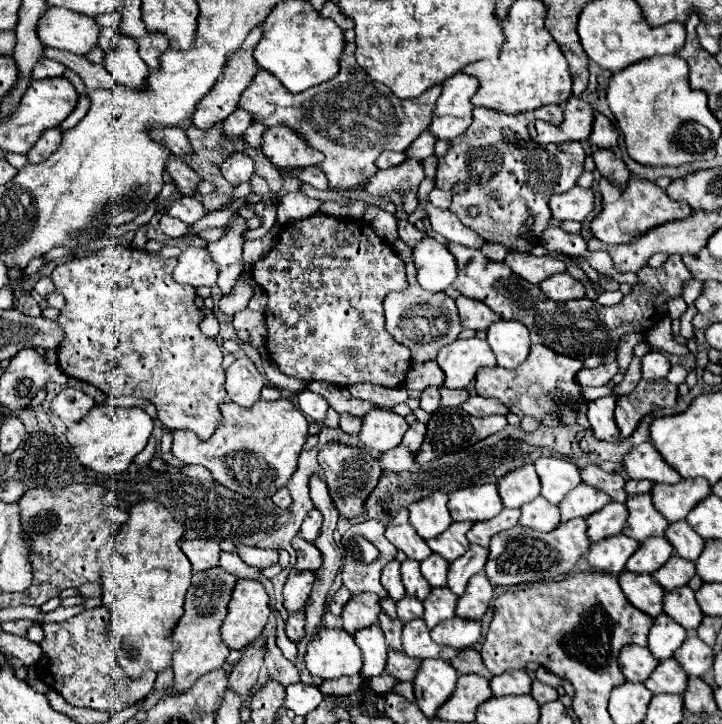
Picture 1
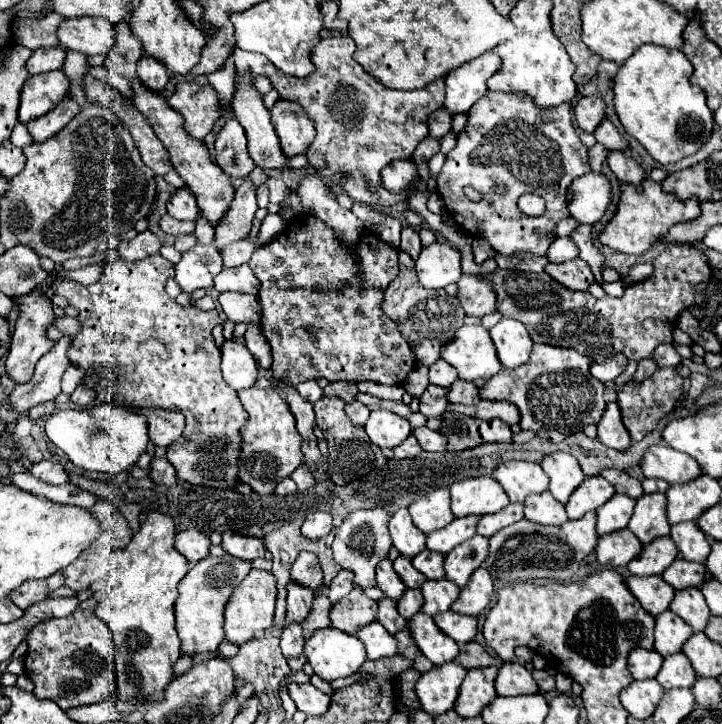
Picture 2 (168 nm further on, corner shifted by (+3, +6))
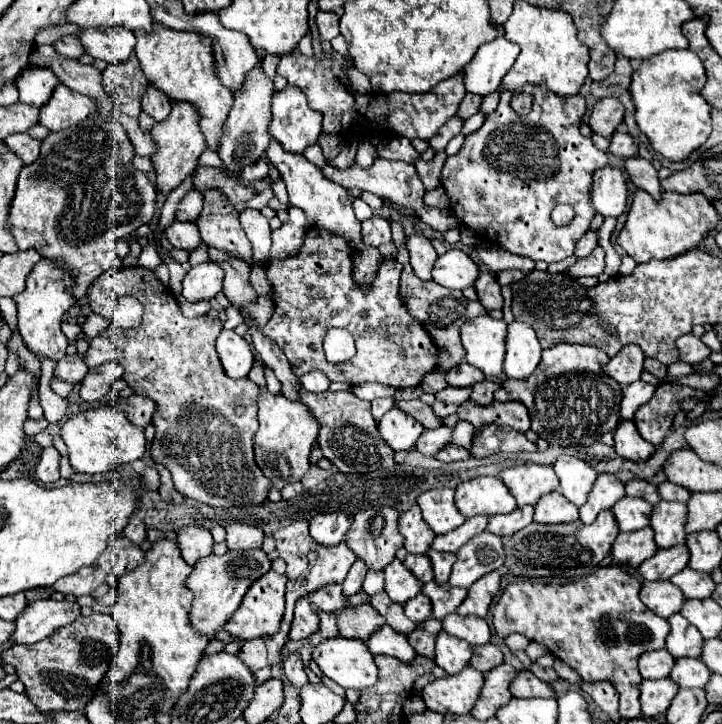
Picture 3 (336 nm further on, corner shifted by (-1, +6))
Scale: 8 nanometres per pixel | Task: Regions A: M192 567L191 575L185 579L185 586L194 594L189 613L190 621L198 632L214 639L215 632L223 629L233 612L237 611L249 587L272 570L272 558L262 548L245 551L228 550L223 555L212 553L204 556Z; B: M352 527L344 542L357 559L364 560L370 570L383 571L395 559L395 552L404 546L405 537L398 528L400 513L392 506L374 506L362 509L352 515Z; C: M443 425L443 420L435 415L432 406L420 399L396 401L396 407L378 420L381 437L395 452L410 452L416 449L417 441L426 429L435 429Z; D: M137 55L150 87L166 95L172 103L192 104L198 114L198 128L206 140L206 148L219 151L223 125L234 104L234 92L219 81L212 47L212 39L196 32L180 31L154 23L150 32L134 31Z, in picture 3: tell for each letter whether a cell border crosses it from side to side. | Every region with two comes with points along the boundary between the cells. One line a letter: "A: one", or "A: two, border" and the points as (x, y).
A: one
B: one
C: two, border (396, 407), (399, 406), (407, 411), (426, 428)
D: one

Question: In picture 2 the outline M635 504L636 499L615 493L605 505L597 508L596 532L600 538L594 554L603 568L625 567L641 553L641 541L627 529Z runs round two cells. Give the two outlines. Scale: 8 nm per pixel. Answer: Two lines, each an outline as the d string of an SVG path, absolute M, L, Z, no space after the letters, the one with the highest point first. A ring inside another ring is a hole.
M615 493L605 505L596 510L596 532L604 536L615 530L622 530L627 527L630 516L633 515L636 499L626 494Z
M626 527L600 536L594 554L603 568L616 569L625 567L642 548L641 541Z

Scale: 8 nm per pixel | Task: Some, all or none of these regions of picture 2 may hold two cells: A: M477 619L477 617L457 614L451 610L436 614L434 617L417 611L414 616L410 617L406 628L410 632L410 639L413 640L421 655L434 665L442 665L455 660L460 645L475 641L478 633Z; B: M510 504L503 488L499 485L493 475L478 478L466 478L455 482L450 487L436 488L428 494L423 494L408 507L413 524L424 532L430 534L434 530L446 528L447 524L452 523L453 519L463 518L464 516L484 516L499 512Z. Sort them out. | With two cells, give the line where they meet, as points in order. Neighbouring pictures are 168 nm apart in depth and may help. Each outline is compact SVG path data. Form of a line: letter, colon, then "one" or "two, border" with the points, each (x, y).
A: two, border (433, 617), (433, 622), (459, 645)
B: two, border (450, 487), (449, 507), (455, 516)

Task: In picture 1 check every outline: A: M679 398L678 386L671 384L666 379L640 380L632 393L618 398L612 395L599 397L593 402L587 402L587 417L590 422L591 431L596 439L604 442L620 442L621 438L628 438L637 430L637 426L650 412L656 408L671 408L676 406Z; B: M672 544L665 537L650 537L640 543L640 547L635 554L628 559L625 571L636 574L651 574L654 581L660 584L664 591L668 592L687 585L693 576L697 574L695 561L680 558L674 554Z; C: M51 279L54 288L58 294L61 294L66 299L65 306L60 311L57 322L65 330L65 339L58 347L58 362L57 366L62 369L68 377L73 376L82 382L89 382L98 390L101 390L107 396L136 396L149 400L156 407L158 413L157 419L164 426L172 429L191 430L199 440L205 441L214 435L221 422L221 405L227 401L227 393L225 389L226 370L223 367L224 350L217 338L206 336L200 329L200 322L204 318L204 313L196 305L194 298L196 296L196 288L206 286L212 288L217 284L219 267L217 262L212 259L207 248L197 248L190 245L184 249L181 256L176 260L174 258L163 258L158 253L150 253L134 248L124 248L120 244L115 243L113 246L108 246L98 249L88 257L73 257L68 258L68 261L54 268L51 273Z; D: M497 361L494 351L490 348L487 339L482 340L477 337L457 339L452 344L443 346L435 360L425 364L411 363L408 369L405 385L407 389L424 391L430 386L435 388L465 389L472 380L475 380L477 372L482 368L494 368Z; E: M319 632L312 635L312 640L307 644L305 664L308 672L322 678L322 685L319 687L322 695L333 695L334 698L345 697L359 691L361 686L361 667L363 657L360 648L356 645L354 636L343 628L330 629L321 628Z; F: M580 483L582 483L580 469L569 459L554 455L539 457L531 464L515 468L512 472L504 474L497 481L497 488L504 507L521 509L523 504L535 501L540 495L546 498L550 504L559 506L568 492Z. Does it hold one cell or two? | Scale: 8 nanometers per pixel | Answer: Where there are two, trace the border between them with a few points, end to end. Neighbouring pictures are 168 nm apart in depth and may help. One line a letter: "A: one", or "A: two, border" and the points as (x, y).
A: two, border (617, 398), (614, 406), (614, 418), (621, 437)
B: two, border (674, 554), (662, 565), (651, 574)
C: two, border (177, 260), (172, 276), (178, 282), (192, 285), (195, 288)
D: two, border (434, 361), (444, 374), (444, 386)
E: two, border (360, 675), (356, 673), (323, 681)
F: two, border (533, 463), (539, 478), (541, 494)

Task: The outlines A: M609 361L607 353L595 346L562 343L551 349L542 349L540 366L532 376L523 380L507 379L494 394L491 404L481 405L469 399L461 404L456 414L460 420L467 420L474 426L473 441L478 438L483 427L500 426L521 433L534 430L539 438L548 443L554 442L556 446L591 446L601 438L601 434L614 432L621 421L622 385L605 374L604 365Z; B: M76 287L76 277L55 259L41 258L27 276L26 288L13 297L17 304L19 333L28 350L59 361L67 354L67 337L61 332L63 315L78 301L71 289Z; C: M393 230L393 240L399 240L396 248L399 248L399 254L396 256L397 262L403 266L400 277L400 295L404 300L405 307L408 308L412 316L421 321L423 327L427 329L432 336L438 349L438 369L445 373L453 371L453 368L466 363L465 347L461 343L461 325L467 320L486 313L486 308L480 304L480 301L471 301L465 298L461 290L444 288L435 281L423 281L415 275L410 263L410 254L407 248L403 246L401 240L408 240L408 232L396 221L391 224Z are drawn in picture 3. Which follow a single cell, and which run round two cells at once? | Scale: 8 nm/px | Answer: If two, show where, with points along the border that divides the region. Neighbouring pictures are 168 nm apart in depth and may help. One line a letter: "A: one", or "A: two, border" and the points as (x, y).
A: two, border (494, 400), (519, 400), (527, 409), (531, 423), (530, 428)
B: one
C: one

